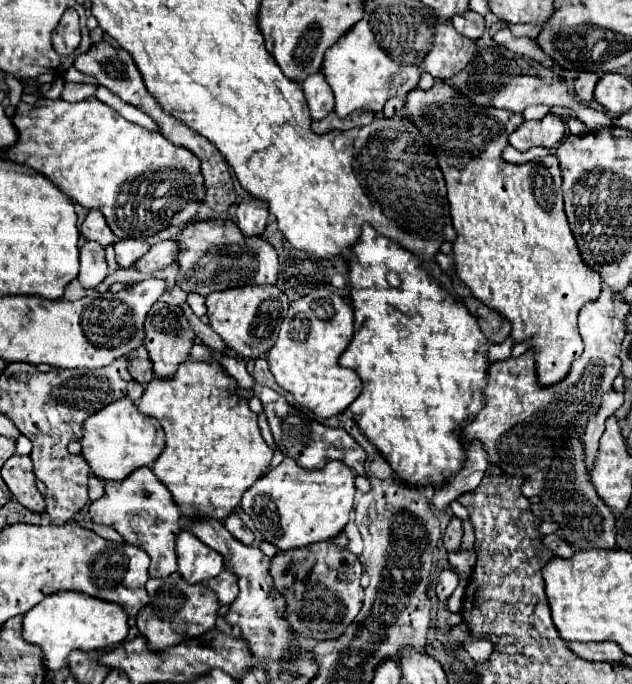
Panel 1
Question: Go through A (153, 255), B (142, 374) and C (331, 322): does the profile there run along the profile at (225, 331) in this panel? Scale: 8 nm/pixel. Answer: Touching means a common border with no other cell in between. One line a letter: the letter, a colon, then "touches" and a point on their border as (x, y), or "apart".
A: apart
B: apart
C: touches (279, 328)

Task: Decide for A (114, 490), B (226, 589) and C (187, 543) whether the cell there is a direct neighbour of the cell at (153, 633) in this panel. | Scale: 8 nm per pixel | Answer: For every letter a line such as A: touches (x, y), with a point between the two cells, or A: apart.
A: touches (163, 576)
B: touches (214, 592)
C: touches (187, 581)

